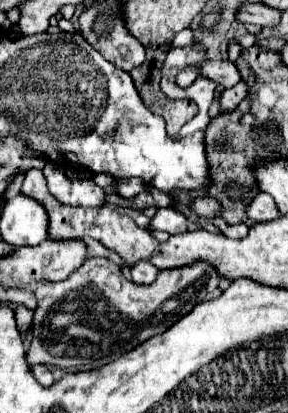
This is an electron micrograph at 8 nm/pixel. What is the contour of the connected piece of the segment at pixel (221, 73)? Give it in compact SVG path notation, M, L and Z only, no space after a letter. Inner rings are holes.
M202 61L200 73L204 77L212 79L214 83L222 85L224 89L230 89L240 81L240 73L238 73L236 65L230 61Z

